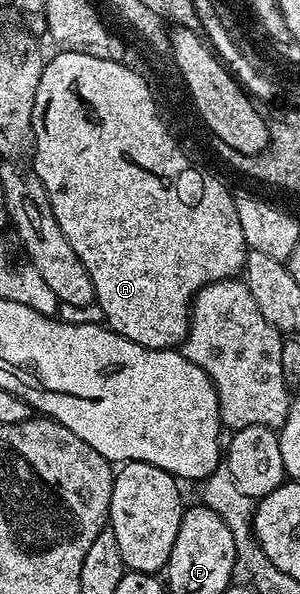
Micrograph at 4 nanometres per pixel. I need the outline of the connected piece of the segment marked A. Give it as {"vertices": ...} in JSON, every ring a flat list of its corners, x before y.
{"vertices":[[55,52,55,57,42,66,40,83,34,100,34,124,32,126,32,153,34,165,32,172,38,176,48,199,52,203,52,215,64,231,64,239,72,243,72,251,84,263,88,275,94,284,94,300,97,308,102,308,105,324,132,343,149,349,173,349,181,346,190,330,190,307,194,296,206,285,217,281,237,278,246,268,246,240,244,231,240,231,240,219,236,219,235,194,226,190,222,181,217,181,210,173,197,169,186,158,187,150,174,142,172,134,166,130,162,117,158,114,159,106,155,104,146,81,139,73,122,65,121,61,95,59,93,55,80,55,68,52]]}

